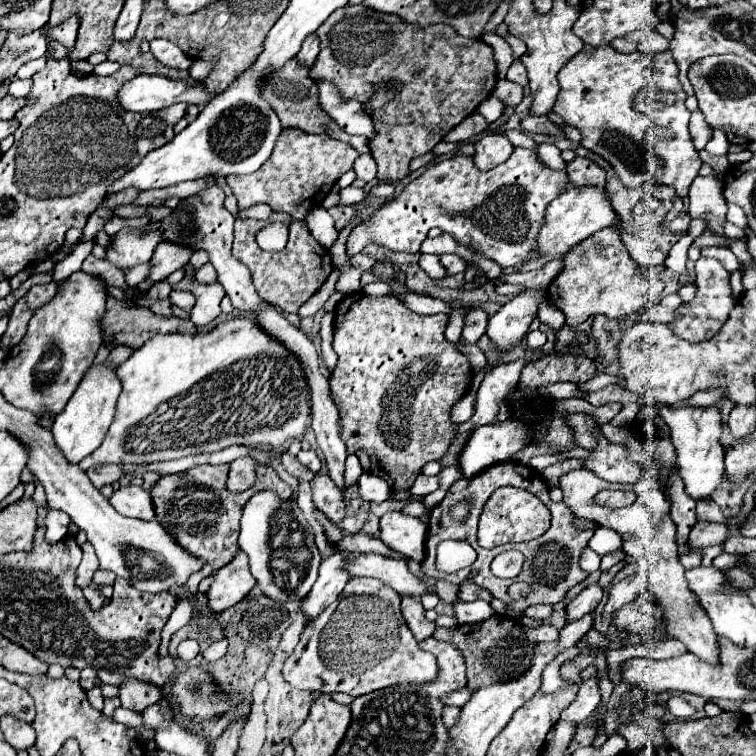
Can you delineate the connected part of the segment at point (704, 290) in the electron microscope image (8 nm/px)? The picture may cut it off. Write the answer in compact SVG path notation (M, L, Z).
M699 257L695 261L695 287L697 293L689 303L683 303L681 307L677 307L677 317L667 323L671 327L671 331L691 343L699 343L699 341L707 341L711 339L721 325L725 323L725 319L729 317L731 309L735 307L735 299L731 295L731 287L729 287L729 271L717 261L717 259L707 259L707 257Z

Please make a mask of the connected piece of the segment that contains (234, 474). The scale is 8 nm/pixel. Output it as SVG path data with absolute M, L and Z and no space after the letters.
M250 456L237 458L230 463L227 481L228 490L233 493L241 493L241 491L253 487L257 465L259 465L259 461Z

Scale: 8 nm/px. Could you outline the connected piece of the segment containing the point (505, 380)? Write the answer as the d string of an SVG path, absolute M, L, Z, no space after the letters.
M523 361L497 365L483 377L471 421L475 421L477 425L487 425L495 419L501 401L505 401L509 389L519 383L519 371L523 369L523 365Z

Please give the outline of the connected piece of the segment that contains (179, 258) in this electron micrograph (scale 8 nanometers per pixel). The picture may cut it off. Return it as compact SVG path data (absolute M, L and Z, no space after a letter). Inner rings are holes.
M161 241L157 245L157 249L153 251L153 259L149 261L153 271L149 271L149 279L147 281L157 283L157 281L167 279L173 271L177 271L179 267L185 267L189 263L191 255L193 255L193 251L189 251L183 245Z

